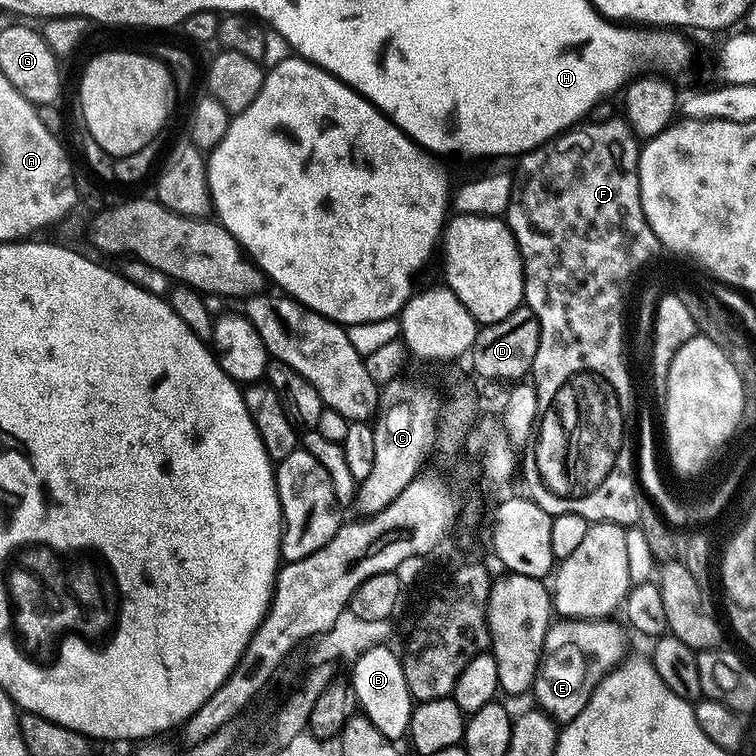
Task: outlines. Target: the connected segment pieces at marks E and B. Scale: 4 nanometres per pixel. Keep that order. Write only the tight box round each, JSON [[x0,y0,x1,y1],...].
[[530,619,624,725],[350,643,414,742]]

